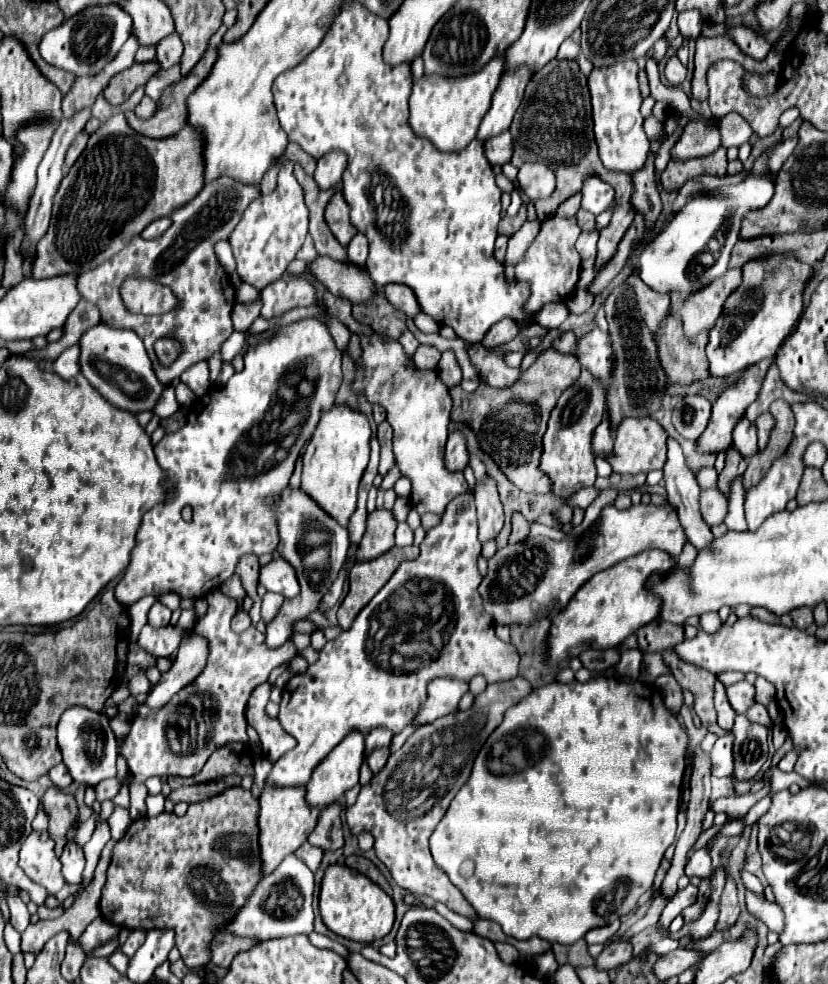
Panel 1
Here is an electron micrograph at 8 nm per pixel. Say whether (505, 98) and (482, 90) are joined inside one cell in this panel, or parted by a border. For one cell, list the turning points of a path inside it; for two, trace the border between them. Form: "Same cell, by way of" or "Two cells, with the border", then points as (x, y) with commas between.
Two cells, with the border (476, 139), (479, 126), (485, 114), (491, 108), (493, 94), (496, 93), (501, 76), (503, 76), (506, 70)

